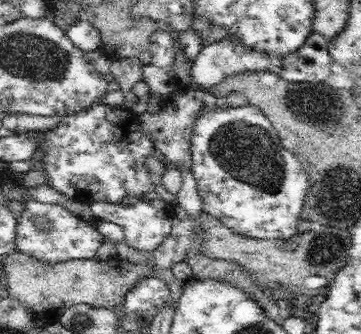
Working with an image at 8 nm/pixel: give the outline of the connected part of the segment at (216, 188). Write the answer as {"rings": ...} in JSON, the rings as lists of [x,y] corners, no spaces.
{"rings":[[[221,102],[217,108],[203,110],[203,112],[197,116],[197,119],[195,119],[190,153],[192,154],[192,166],[190,169],[197,183],[197,190],[202,200],[203,211],[221,220],[221,222],[233,232],[249,238],[287,240],[298,233],[300,214],[302,213],[305,197],[309,190],[309,175],[305,167],[301,164],[301,161],[296,157],[296,153],[285,148],[272,122],[263,115],[263,112],[257,106],[246,105],[233,108],[233,106],[227,107]]]}

